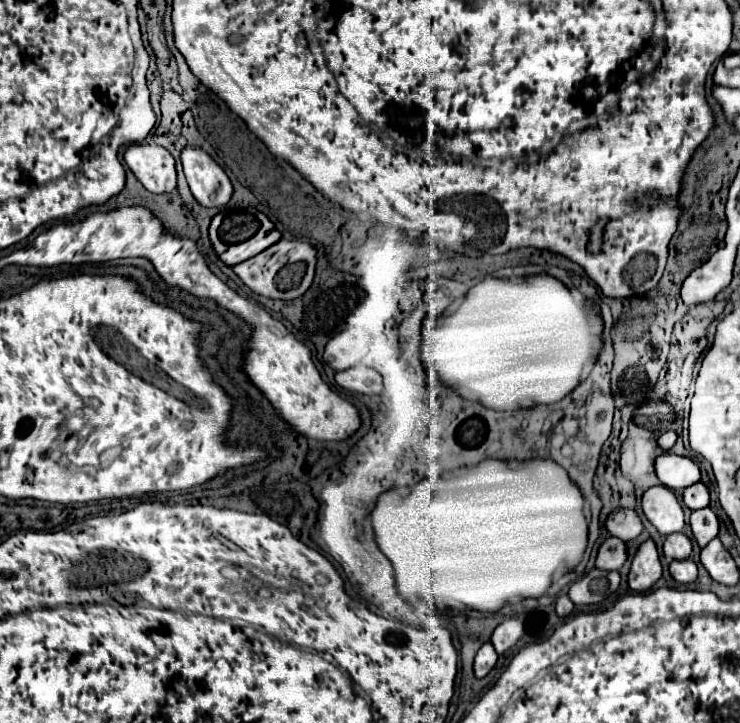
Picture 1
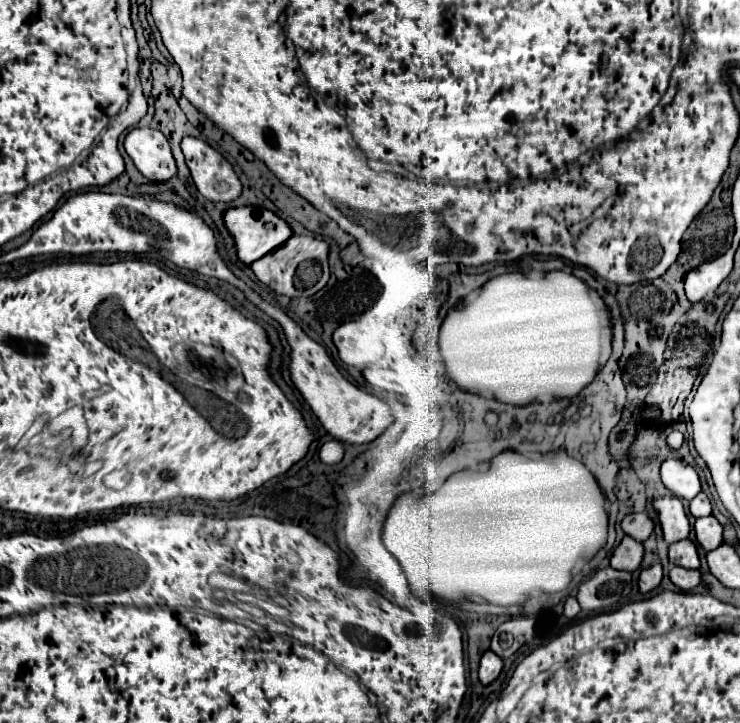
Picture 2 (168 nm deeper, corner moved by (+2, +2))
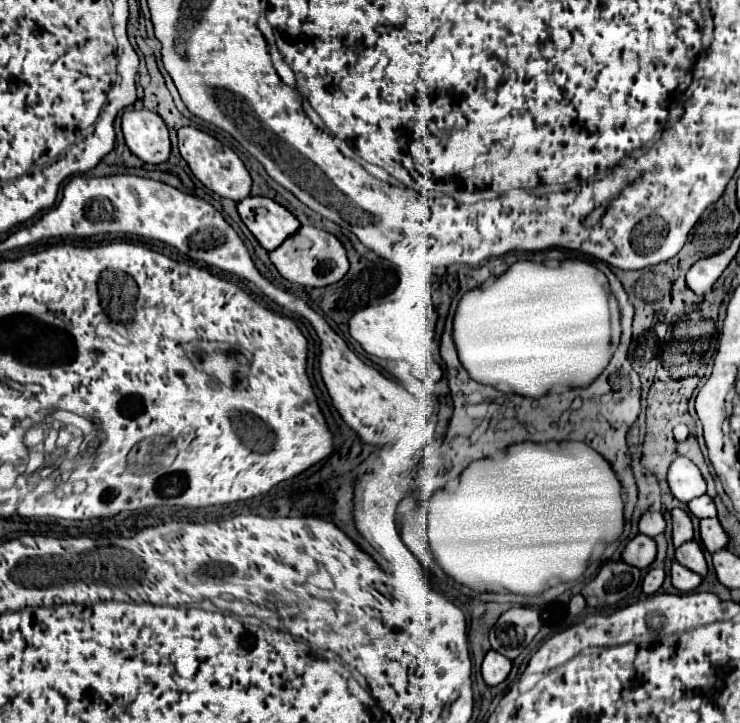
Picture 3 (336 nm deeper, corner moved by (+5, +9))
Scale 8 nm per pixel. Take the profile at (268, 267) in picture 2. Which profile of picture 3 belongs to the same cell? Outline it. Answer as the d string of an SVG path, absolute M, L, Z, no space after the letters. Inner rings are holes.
M301 226L279 248L269 252L269 260L285 280L301 284L301 286L329 286L333 282L339 282L349 270L343 244L333 234L313 226ZM319 264L325 264L327 274L317 274Z

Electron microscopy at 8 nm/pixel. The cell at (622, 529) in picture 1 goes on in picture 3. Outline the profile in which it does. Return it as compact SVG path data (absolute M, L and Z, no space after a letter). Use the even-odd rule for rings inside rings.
M645 512L641 518L639 518L639 532L645 534L645 536L657 536L665 530L665 520L663 520L663 514L661 512Z

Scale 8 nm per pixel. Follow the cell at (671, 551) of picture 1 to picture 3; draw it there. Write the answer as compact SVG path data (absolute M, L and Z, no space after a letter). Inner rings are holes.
M689 540L689 542L685 542L683 546L679 546L679 548L675 550L675 560L677 560L681 566L685 566L685 568L701 574L701 576L707 574L705 556L703 556L703 552L701 552L701 548L699 548L699 544L697 544L695 540Z

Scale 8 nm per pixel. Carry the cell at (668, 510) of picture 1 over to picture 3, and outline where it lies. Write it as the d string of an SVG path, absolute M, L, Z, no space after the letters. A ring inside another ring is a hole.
M673 508L671 522L673 522L673 546L675 548L693 538L693 524L691 524L691 518L685 510Z

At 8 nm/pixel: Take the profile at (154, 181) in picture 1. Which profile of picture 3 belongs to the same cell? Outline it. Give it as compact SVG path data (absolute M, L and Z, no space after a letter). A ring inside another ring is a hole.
M125 110L123 134L129 150L147 164L167 162L171 154L169 132L163 118L149 110Z

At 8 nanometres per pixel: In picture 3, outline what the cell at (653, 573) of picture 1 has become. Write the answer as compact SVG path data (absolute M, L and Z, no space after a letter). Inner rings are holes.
M653 568L653 570L649 570L649 572L645 574L645 578L643 578L643 592L645 592L645 594L655 594L655 592L661 588L663 580L665 580L663 568Z

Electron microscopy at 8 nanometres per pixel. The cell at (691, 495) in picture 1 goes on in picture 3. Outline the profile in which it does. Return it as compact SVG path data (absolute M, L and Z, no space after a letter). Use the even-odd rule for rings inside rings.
M703 494L703 496L699 496L699 498L693 498L693 500L689 502L689 510L691 510L697 518L717 516L715 504L713 504L713 500L711 500L707 494Z

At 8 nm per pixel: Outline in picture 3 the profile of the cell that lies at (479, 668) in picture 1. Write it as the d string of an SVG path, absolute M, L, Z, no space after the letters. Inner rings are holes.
M489 650L483 658L483 664L481 664L481 676L485 680L487 686L497 686L499 682L503 682L507 678L511 670L511 660L501 656L499 652L495 650Z

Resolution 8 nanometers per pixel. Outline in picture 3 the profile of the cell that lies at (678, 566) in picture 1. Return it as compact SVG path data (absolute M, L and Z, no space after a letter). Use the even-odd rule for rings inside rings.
M673 562L671 566L671 582L679 592L691 592L701 584L701 576L693 570L681 566L679 562Z

